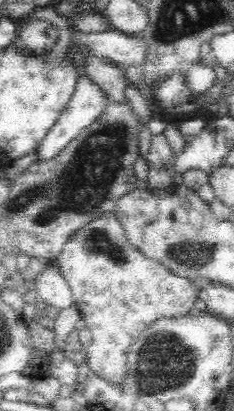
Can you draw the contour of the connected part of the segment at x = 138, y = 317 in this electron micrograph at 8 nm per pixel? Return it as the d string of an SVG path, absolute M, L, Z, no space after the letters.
M115 212L90 221L64 245L61 255L52 259L72 290L75 306L91 333L87 352L88 367L100 378L123 387L127 370L127 351L136 338L158 319L182 318L194 313L202 283L174 275L167 267L148 259L129 246Z

